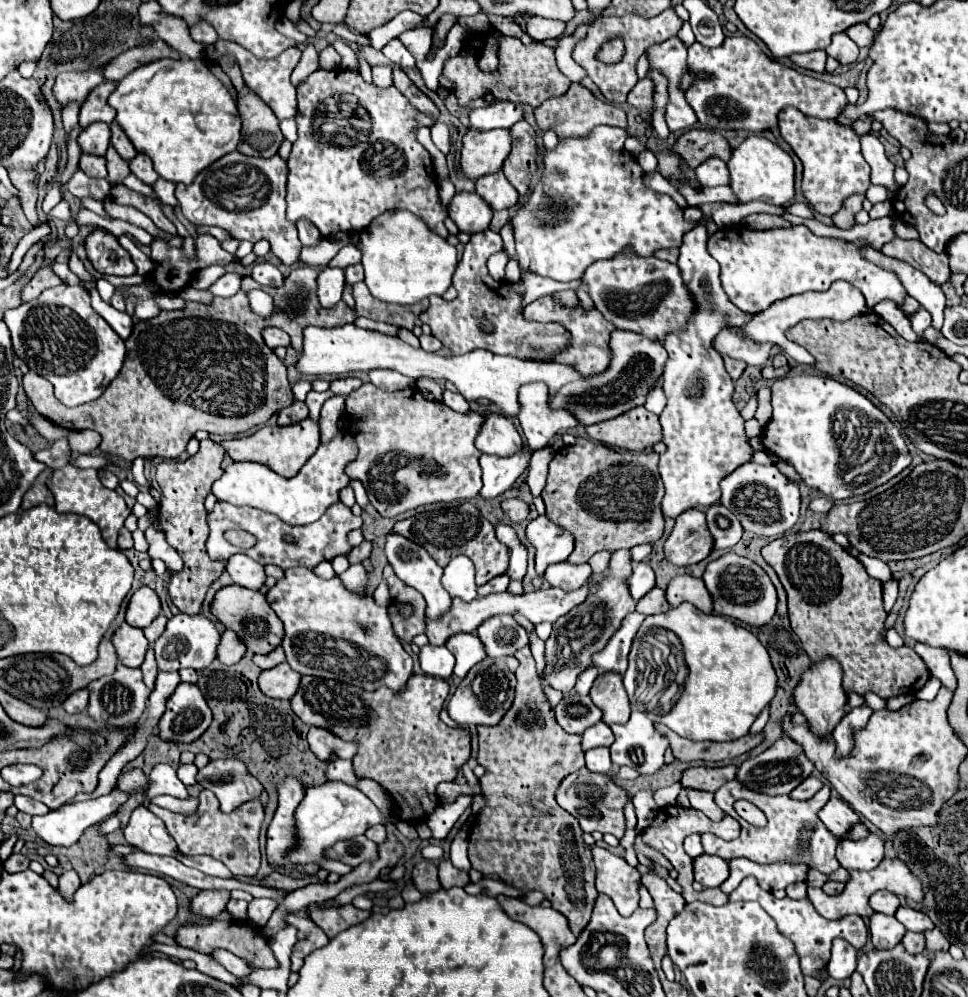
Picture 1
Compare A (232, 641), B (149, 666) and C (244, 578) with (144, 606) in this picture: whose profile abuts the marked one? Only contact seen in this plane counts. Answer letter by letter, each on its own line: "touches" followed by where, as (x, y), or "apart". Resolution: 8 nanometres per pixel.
A: apart
B: apart
C: apart

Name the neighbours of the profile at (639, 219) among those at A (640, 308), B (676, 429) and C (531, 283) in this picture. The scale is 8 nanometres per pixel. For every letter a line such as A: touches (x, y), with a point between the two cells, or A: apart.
A: touches (616, 257)
B: touches (687, 232)
C: touches (551, 278)

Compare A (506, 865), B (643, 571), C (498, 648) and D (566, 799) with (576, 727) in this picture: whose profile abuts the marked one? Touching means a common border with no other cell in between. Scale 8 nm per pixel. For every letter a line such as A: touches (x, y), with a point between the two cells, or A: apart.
A: touches (561, 726)
B: apart
C: apart
D: apart

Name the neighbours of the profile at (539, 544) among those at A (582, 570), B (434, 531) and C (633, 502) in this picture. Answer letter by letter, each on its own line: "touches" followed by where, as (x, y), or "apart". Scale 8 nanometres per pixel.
A: touches (552, 564)
B: apart
C: touches (565, 530)

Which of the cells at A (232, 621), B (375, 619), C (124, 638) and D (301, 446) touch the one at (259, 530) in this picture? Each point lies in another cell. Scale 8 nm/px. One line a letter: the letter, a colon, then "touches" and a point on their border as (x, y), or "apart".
A: apart
B: touches (301, 566)
C: apart
D: apart

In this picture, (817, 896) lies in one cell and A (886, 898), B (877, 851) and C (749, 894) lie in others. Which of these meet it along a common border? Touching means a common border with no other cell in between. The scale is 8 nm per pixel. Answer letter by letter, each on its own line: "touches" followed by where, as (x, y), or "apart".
A: touches (880, 890)
B: touches (867, 870)
C: touches (830, 918)

